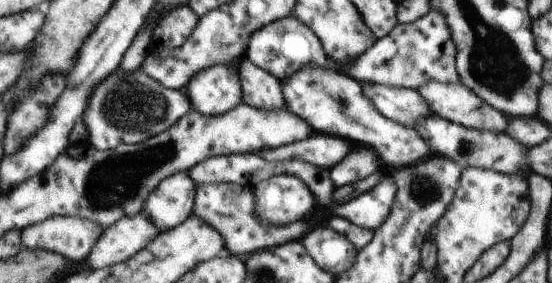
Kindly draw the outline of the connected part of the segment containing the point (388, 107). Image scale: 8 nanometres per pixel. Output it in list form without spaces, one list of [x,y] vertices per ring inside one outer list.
[[[364,84],[362,92],[364,96],[368,96],[370,102],[374,102],[380,114],[384,114],[390,120],[402,122],[404,126],[416,124],[416,120],[420,120],[422,116],[426,118],[428,112],[432,114],[424,98],[418,96],[417,90],[380,86],[380,84]]]

